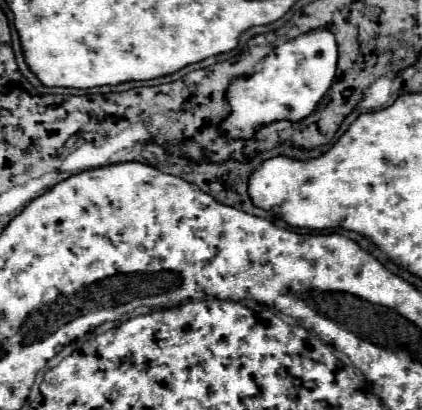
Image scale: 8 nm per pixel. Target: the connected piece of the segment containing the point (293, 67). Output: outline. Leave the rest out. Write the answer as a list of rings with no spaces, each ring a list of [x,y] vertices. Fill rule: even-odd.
[[[316,28],[304,32],[292,40],[286,40],[272,54],[268,54],[250,76],[234,78],[226,90],[226,104],[230,112],[218,124],[228,140],[250,140],[256,130],[278,120],[298,122],[314,112],[322,96],[332,86],[338,64],[336,36],[328,28]]]

